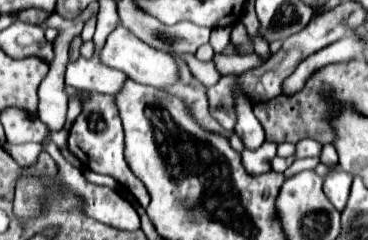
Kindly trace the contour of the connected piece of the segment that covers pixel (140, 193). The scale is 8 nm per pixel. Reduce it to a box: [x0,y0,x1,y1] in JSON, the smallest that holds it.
[68,93,148,207]

